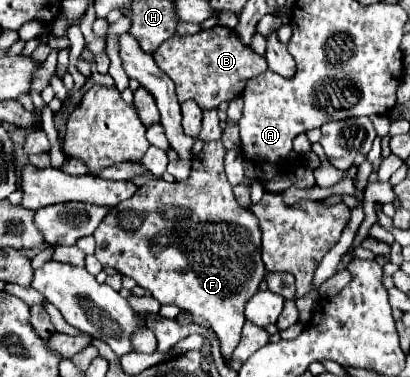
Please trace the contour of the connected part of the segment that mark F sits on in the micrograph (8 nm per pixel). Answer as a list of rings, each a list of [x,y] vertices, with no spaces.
[[[222,141],[204,143],[200,155],[192,159],[190,189],[186,183],[174,181],[174,189],[162,189],[162,199],[132,197],[126,201],[126,205],[122,205],[122,215],[106,215],[106,219],[102,219],[94,231],[94,239],[96,259],[104,267],[112,267],[120,275],[134,279],[162,305],[176,305],[188,313],[196,313],[208,319],[212,331],[218,335],[222,359],[230,361],[246,321],[242,307],[246,305],[246,299],[250,299],[250,295],[254,295],[258,289],[266,269],[260,259],[262,231],[258,219],[250,209],[244,209],[236,203],[232,187],[224,175],[224,155],[226,149]]]

